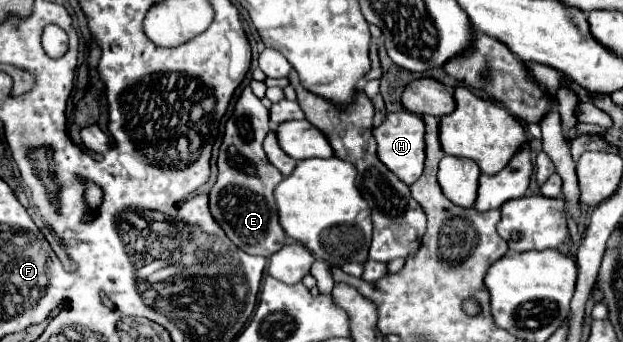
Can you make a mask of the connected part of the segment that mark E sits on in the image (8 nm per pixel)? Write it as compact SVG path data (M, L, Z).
M247 86L237 104L233 116L227 120L225 138L219 150L219 178L209 192L209 208L217 224L225 230L229 240L247 254L269 258L281 246L285 246L285 232L279 224L273 190L283 180L283 174L269 164L263 138L269 132L269 110Z

